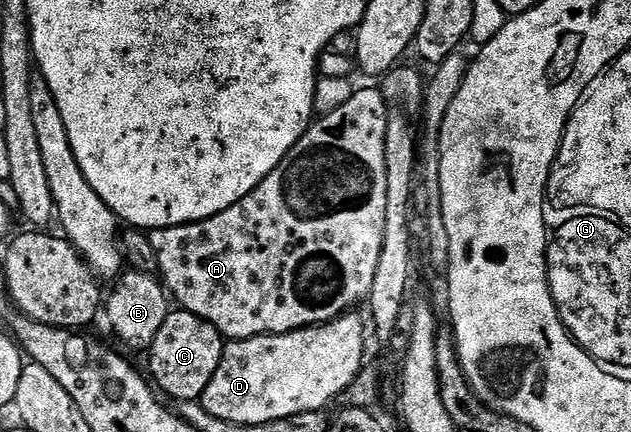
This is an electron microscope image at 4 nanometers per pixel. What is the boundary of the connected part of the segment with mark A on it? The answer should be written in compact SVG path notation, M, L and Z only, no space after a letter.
M380 89L357 90L342 106L334 108L330 114L316 119L305 131L295 148L283 156L283 160L260 182L243 200L231 204L223 212L205 218L201 222L188 222L182 226L168 226L149 234L151 248L155 248L155 260L160 281L171 295L172 301L180 309L191 312L207 320L229 340L254 338L264 334L282 334L308 326L318 326L330 322L340 314L350 313L356 302L364 303L369 297L371 280L375 278L375 267L379 264L379 252L383 246L383 220L387 220L387 160L385 141L387 140L387 116L390 107Z

